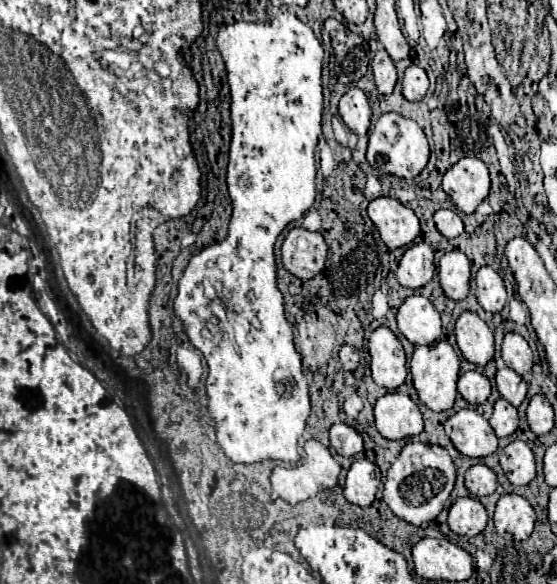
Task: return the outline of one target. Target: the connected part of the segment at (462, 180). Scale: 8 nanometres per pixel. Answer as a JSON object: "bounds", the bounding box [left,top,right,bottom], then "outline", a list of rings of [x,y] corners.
{"bounds":[442,157,488,213],"outline":[[[464,157],[444,173],[442,189],[462,213],[472,213],[488,197],[488,167],[476,157]]]}

